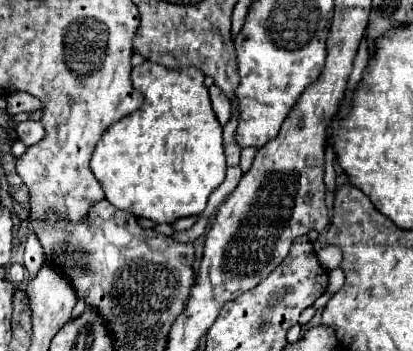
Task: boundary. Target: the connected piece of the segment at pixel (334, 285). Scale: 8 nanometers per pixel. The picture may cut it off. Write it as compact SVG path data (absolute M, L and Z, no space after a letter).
M333 269L333 271L329 273L329 287L327 287L327 293L329 293L329 295L337 293L337 291L343 287L343 279L345 279L343 271L341 271L341 269Z

